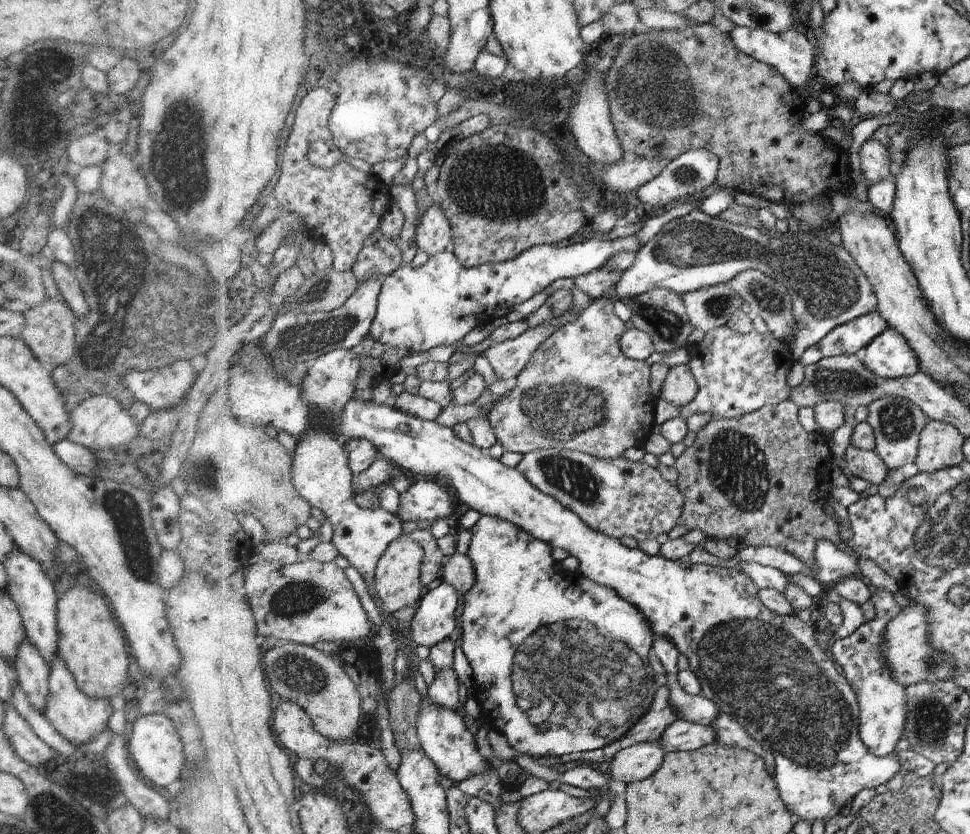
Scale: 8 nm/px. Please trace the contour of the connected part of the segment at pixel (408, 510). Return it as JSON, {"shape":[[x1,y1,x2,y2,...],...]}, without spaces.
{"shape":[[413,480,410,488,401,494,398,516,404,524,434,521,454,514,454,496,436,480]]}

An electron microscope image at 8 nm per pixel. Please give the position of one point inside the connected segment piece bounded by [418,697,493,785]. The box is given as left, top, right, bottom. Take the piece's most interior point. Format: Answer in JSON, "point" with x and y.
{"point":[443,734]}

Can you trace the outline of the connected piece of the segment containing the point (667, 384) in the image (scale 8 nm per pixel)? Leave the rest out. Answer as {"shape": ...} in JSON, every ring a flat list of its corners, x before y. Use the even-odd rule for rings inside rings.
{"shape":[[688,362,669,368,664,379,660,396,666,402,681,407,688,404,698,390,696,379]]}

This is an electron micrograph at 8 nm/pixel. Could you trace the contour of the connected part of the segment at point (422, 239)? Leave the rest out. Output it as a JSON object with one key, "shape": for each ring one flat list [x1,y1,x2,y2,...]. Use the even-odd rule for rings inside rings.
{"shape":[[431,203,417,230,419,248,429,252,433,257,453,248,454,235,453,224,445,210]]}

